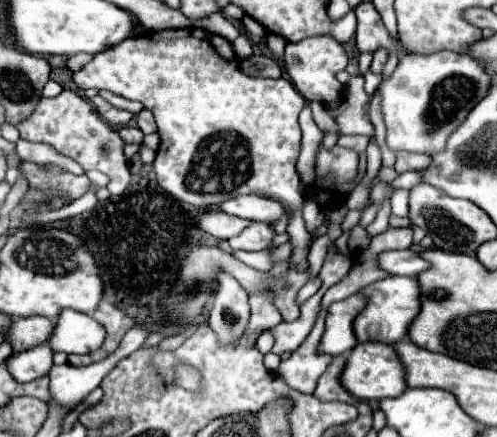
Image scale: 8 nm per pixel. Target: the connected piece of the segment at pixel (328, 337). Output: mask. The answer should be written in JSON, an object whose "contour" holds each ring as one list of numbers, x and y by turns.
{"contour":[[353,294,329,306,325,318,325,334,317,348,319,354,325,352,331,356,339,356,349,352,357,344,353,334,353,318,359,314,363,306,365,306,365,298,361,294]]}

